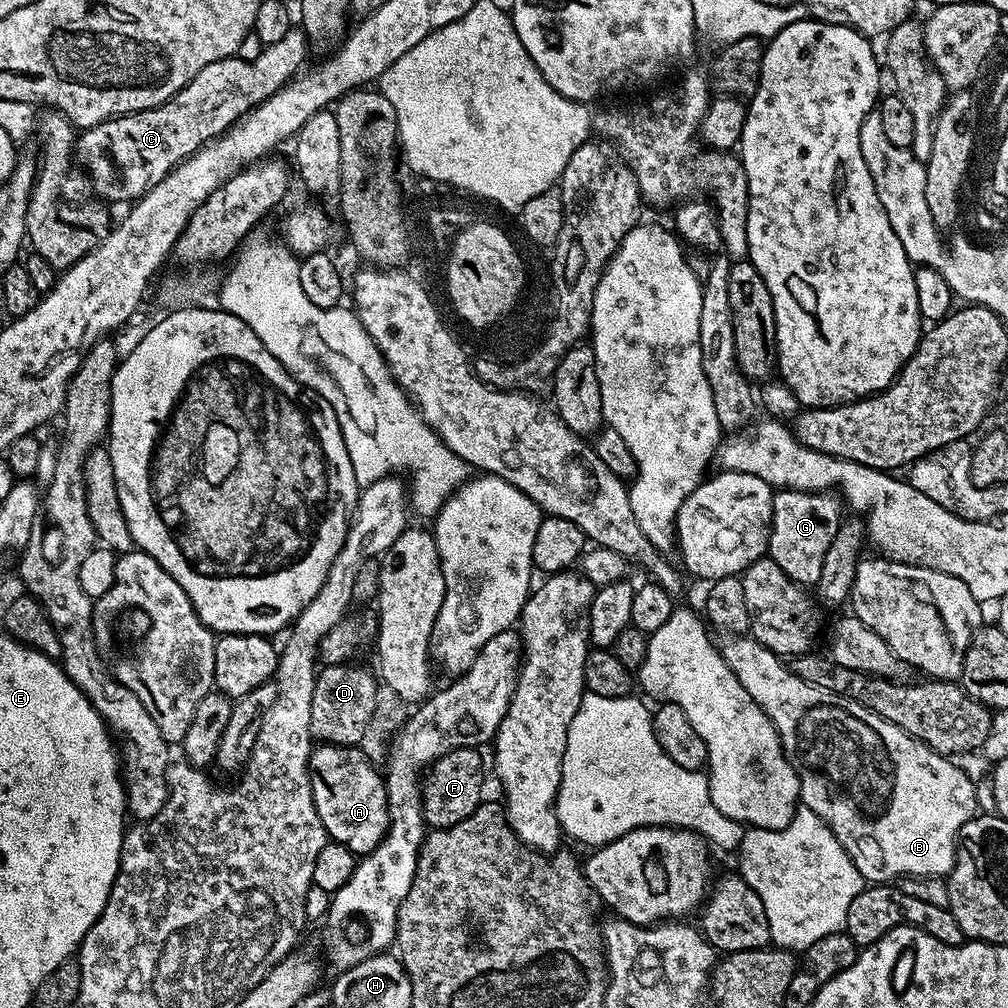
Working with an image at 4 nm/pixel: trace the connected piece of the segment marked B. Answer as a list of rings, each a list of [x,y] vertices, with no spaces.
[[[750,634],[728,636],[725,641],[725,644],[719,645],[719,650],[726,666],[730,666],[730,670],[734,670],[738,682],[742,682],[742,686],[746,686],[746,692],[750,694],[750,698],[754,698],[760,709],[772,719],[772,725],[778,730],[784,751],[795,763],[796,773],[800,775],[800,800],[803,807],[812,810],[837,836],[838,842],[845,848],[846,854],[853,860],[854,866],[861,872],[865,881],[876,886],[884,886],[889,882],[899,881],[902,876],[947,877],[948,873],[952,871],[952,867],[956,865],[956,850],[962,826],[978,812],[976,788],[972,785],[971,778],[956,765],[956,762],[947,756],[941,756],[932,748],[927,748],[923,742],[915,740],[913,736],[906,734],[898,726],[891,724],[889,720],[884,720],[878,714],[874,714],[866,706],[845,696],[839,696],[837,692],[819,688],[810,682],[802,682],[802,678],[795,676],[791,667],[781,657],[774,655],[769,648],[762,646],[762,642],[758,642]]]

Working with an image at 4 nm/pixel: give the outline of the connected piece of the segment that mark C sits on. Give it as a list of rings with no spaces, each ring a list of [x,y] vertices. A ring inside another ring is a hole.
[[[293,30],[273,44],[265,44],[254,61],[243,61],[238,55],[228,56],[225,60],[210,62],[191,82],[178,94],[171,96],[167,102],[157,108],[147,108],[144,112],[132,112],[129,116],[113,116],[92,128],[83,129],[79,133],[74,149],[74,160],[86,173],[90,187],[99,199],[105,202],[112,200],[128,200],[135,202],[147,194],[166,178],[169,171],[179,166],[188,156],[192,156],[201,147],[223,135],[264,100],[270,99],[274,93],[287,84],[303,69],[304,55],[309,45],[303,31]],[[112,172],[120,179],[120,184],[112,184]]]

